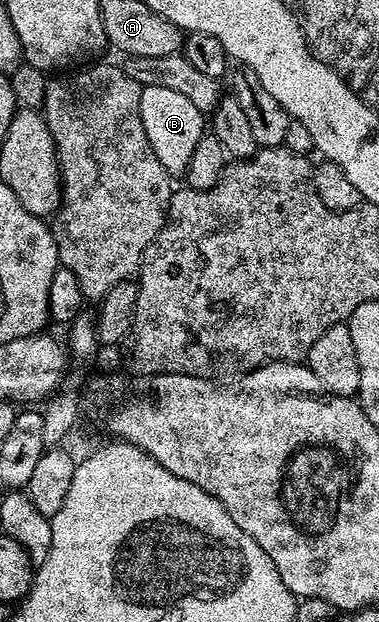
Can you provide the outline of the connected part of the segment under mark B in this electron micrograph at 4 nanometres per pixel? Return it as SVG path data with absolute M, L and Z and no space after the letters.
M143 87L140 110L142 111L142 127L146 127L146 139L150 139L150 147L154 147L154 155L158 155L158 163L162 163L162 167L170 175L183 175L188 169L190 155L194 155L194 147L198 147L198 143L206 136L205 114L200 113L198 107L194 107L194 103L190 103L190 99L186 99L186 95L181 95L178 91L170 91L170 87Z

